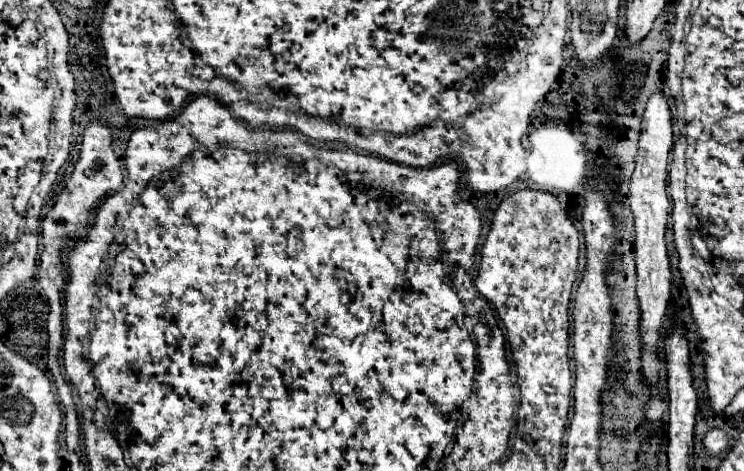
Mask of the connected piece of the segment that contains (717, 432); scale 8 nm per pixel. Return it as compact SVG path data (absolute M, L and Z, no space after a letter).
M710 429L704 437L704 447L710 455L718 455L728 449L728 437L722 429Z

